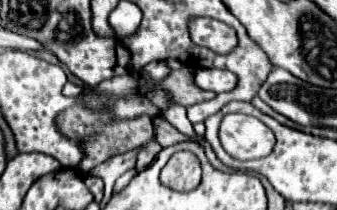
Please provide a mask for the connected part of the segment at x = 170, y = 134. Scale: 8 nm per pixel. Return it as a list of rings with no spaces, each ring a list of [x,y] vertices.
[[[156,117],[154,121],[154,131],[156,131],[156,141],[162,145],[162,147],[170,147],[170,145],[176,145],[176,143],[182,143],[182,141],[194,141],[194,143],[200,143],[204,141],[202,135],[194,135],[194,137],[188,137],[184,133],[180,133],[176,127],[172,127],[164,117]]]

